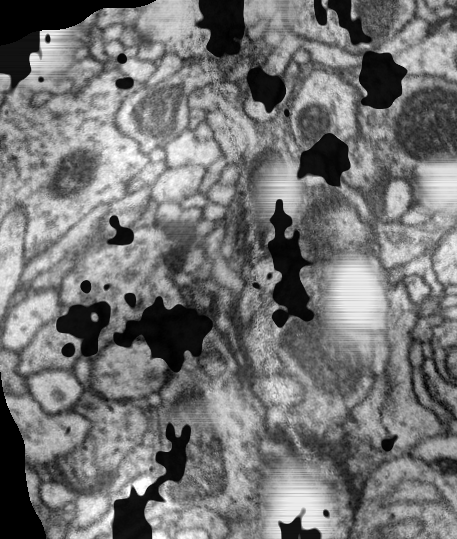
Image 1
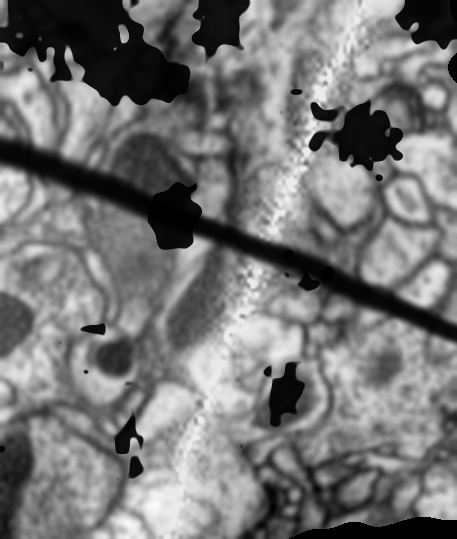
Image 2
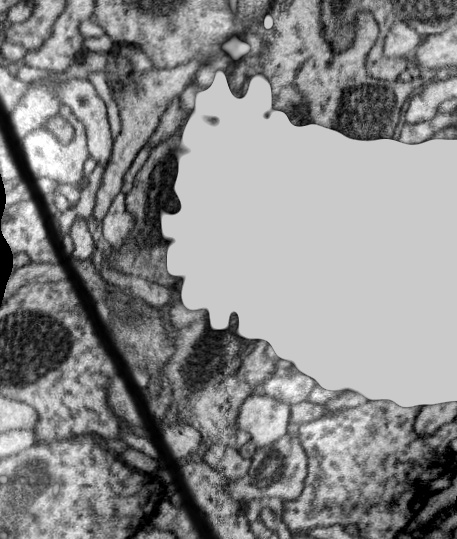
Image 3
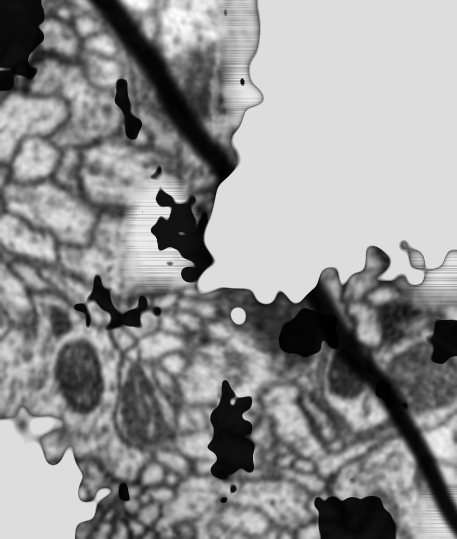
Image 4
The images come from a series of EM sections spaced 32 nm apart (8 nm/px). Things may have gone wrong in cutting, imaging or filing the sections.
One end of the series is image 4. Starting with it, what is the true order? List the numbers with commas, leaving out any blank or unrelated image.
4, 1, 2, 3

